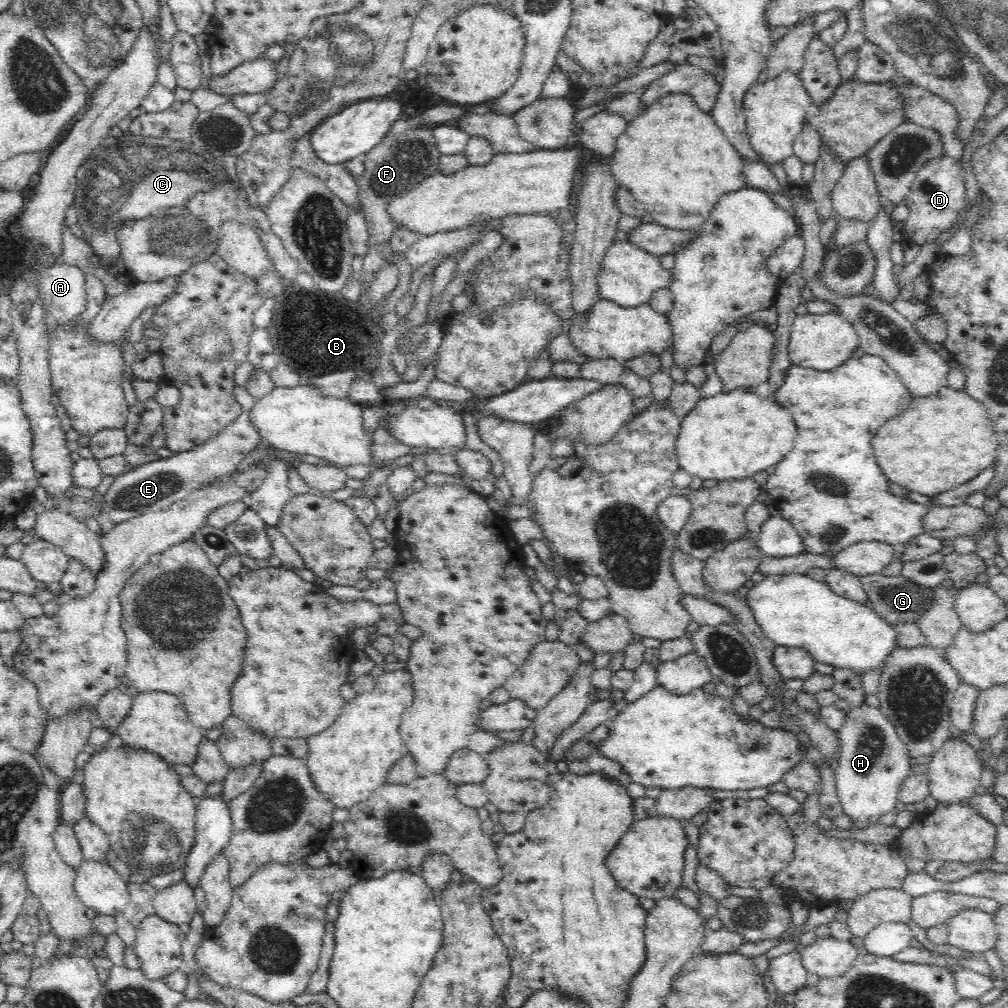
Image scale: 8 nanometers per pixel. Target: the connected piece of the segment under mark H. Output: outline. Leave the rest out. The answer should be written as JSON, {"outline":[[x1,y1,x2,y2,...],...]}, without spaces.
{"outline":[[864,704,853,707,845,714,845,722,839,730,841,752,834,767,837,796,842,805,843,814,856,822,856,830,868,828,882,814,895,810,899,798,899,790,908,775,912,774,910,758,905,742,900,740,896,727,882,714,879,708]]}

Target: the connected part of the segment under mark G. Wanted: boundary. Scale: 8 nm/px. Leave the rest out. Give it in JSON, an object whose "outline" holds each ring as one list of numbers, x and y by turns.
{"outline":[[881,572,878,574,859,577,862,586,867,594,867,600,872,602,870,606,884,620,896,625,900,622,914,622,926,612,926,608,932,606,934,600,934,588,923,587,918,583,900,575,885,576]]}

